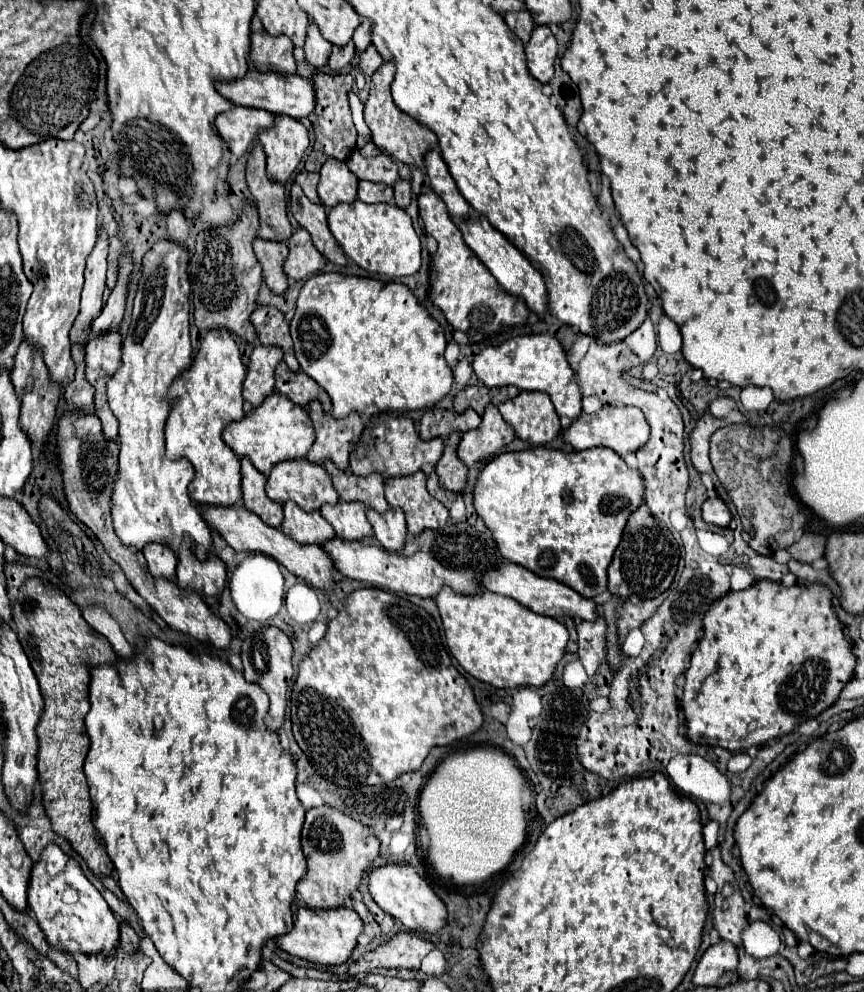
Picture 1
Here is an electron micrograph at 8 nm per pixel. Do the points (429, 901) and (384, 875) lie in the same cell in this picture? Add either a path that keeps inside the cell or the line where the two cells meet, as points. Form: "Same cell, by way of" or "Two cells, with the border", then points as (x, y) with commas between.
Same cell, by way of (425, 899), (414, 883)

